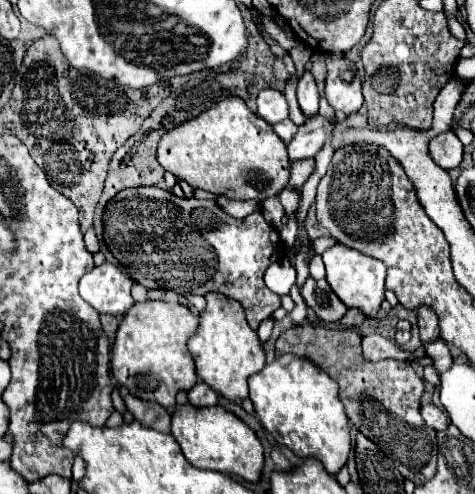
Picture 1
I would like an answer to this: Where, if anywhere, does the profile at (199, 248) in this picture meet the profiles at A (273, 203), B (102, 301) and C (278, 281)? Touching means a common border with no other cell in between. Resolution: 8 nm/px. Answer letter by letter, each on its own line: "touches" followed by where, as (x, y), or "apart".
A: touches (267, 222)
B: touches (126, 272)
C: touches (265, 283)

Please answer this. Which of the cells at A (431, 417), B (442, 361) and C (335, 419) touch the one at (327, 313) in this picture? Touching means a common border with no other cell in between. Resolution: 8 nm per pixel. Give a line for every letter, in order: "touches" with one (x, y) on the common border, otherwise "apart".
A: apart
B: apart
C: apart

